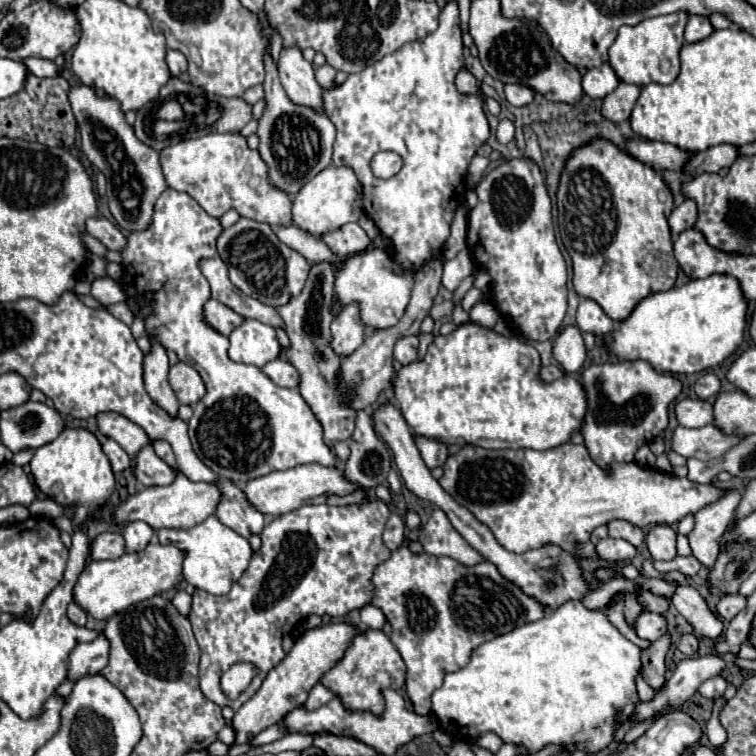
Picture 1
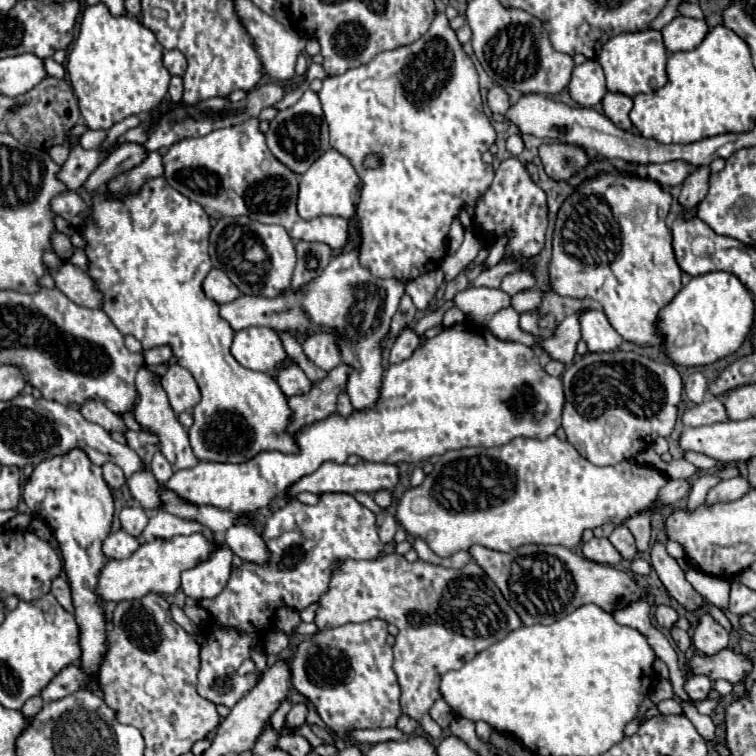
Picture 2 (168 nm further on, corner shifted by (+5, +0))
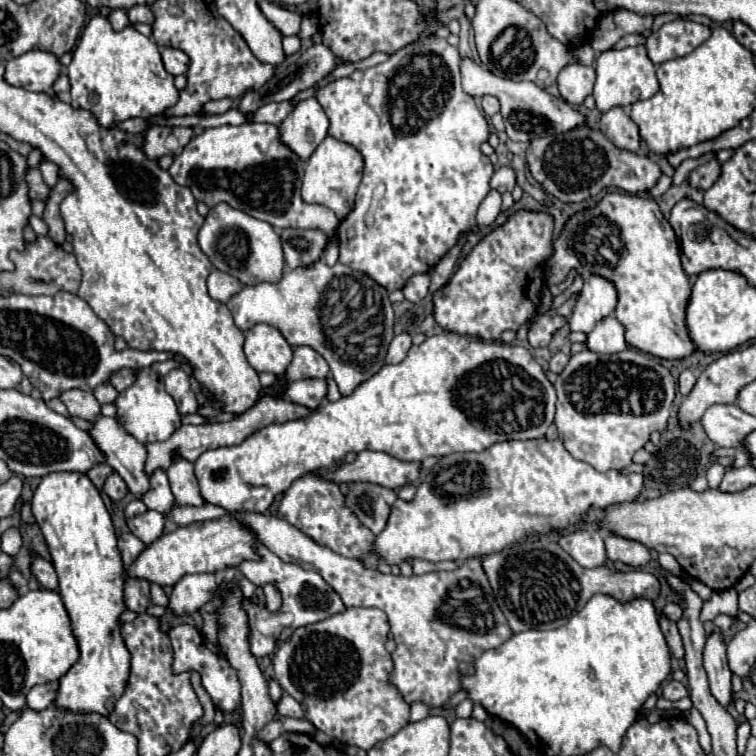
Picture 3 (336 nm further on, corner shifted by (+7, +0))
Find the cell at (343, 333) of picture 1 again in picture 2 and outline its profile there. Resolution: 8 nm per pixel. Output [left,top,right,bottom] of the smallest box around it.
[302,334,340,372]

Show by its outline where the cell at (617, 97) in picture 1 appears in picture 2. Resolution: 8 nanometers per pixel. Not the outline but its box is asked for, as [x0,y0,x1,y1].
[602,92,632,130]

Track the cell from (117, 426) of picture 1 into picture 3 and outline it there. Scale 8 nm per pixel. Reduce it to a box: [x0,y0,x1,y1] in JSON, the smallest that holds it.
[60,390,102,422]

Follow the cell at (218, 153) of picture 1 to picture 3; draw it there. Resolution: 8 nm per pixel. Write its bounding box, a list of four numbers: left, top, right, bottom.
[168,122,340,236]

